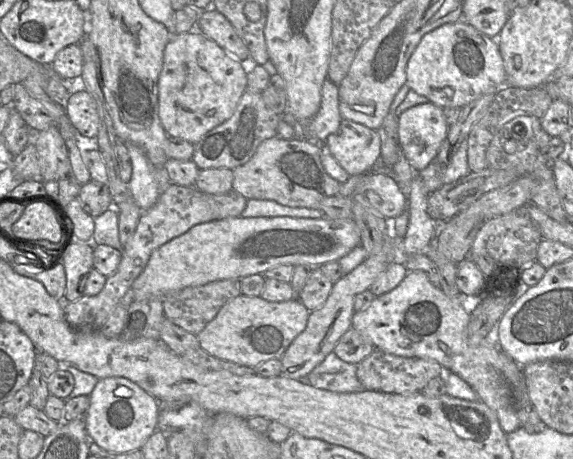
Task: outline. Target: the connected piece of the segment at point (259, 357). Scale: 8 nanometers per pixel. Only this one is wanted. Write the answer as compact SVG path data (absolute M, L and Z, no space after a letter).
M242 293L228 300L217 315L196 336L208 354L247 367L280 359L291 342L306 328L310 311L297 298L269 302Z

